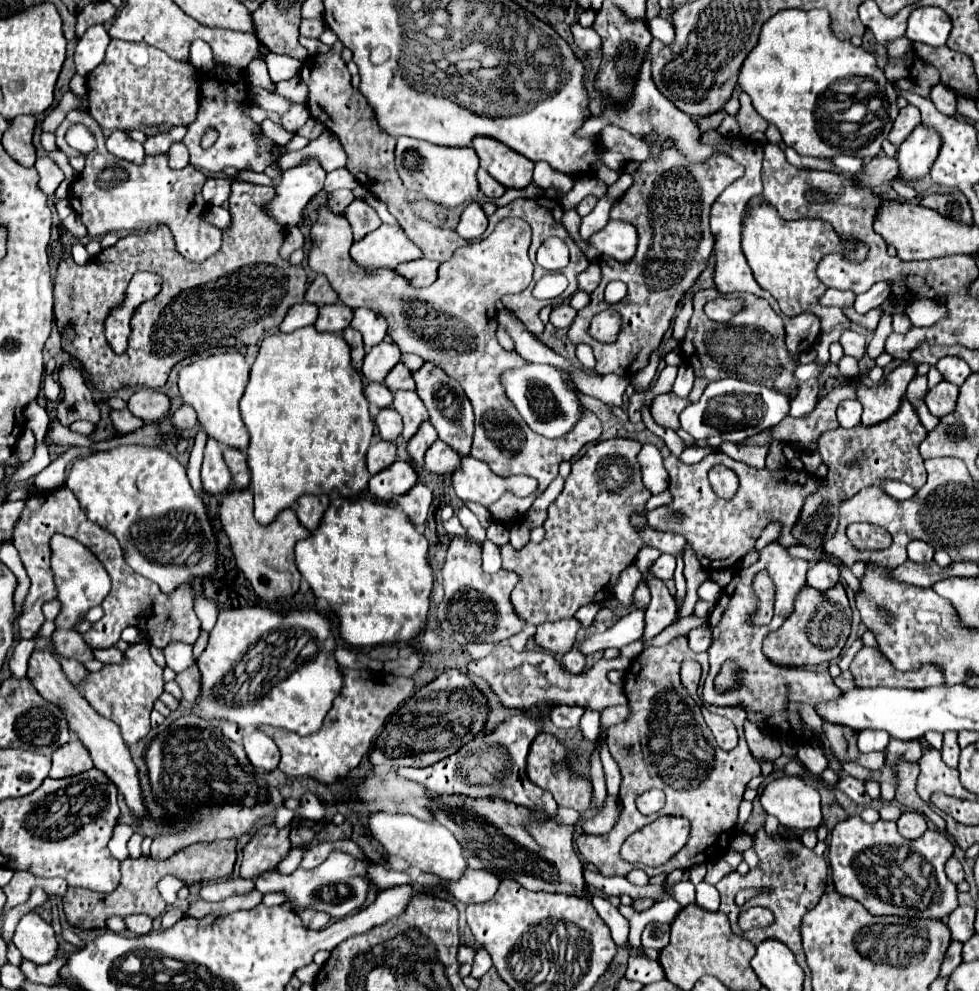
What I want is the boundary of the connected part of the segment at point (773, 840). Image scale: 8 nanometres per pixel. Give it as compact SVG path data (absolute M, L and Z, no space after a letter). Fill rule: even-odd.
M759 827L753 835L753 851L759 857L759 865L753 867L747 875L739 875L737 871L731 871L729 875L725 875L725 879L721 879L715 887L721 893L721 911L729 917L731 921L731 929L735 935L741 935L743 939L749 939L753 945L763 943L765 939L777 939L781 943L785 943L793 955L797 957L797 963L807 969L805 963L805 955L803 955L803 947L801 947L801 923L803 917L809 909L813 909L817 905L817 901L821 899L821 895L825 893L825 881L827 881L827 861L823 855L815 855L809 847L805 847L795 835L787 835L777 831L777 835L767 835L765 827ZM745 887L773 887L773 893L763 893L759 897L755 897L753 901L749 901L749 905L763 905L767 909L773 911L775 915L775 923L767 929L751 929L745 933L739 933L739 927L735 923L737 913L743 909L735 903L735 895L739 889Z

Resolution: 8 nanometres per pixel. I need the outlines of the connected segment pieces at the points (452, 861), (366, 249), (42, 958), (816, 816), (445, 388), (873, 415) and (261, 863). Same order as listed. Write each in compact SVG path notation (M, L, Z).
M373 813L369 817L369 831L385 847L387 853L401 855L409 863L409 867L417 867L419 871L429 871L441 875L443 879L459 879L463 869L467 867L461 845L457 843L453 833L439 823L429 825L409 813Z
M385 223L351 247L351 259L359 267L365 267L365 271L381 267L395 269L399 263L419 257L423 257L421 249L403 233L403 229Z
M35 911L27 913L13 935L13 943L21 951L21 955L37 965L49 963L59 953L59 943L53 927L41 919Z
M777 777L759 795L761 807L787 829L819 827L821 799L813 785L799 777Z
M423 363L421 369L413 371L413 379L417 383L417 395L423 399L431 425L437 429L439 439L445 441L449 447L453 447L461 457L469 455L471 449L471 437L473 437L473 409L465 393L461 393L461 387L441 371L441 367L433 363Z
M903 363L895 367L879 385L875 387L859 387L857 397L863 405L863 425L873 425L879 421L889 419L909 385L909 381L915 377L915 365L913 363Z
M295 824L285 829L275 829L273 825L263 827L243 849L241 877L255 879L265 871L275 871L291 851L289 834L294 828Z

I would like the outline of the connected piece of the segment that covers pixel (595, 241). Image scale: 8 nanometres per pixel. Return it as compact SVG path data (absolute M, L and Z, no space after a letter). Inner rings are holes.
M611 219L589 239L589 243L601 255L609 255L611 259L625 263L625 259L631 259L633 251L637 249L637 229L631 223Z

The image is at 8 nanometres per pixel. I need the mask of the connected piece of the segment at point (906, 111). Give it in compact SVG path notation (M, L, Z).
M907 105L907 107L899 109L899 115L897 115L897 119L895 119L895 123L893 123L893 129L891 129L891 133L889 133L889 141L899 147L899 143L901 143L905 137L909 137L909 133L911 133L919 123L921 123L921 119L919 119L917 107Z

